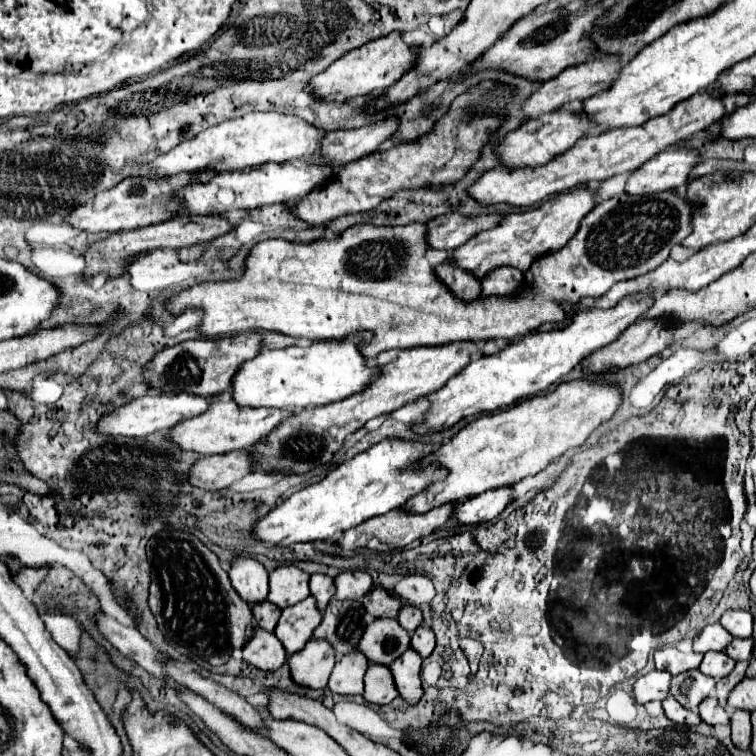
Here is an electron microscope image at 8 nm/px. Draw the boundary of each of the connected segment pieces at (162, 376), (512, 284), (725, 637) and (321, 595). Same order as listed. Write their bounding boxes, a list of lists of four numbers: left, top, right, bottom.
[[147,332,263,396],[481,266,525,294],[693,624,733,652],[309,574,335,610]]

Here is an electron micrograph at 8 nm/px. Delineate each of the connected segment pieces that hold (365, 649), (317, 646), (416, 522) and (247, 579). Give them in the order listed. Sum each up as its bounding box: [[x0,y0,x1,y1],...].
[[359,618,409,664],[289,638,335,688],[337,504,455,552],[229,558,269,604]]

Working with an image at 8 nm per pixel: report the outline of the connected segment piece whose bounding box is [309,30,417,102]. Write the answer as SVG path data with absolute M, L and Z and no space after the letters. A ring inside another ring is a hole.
M399 30L381 36L377 40L371 40L367 44L363 44L361 48L355 48L351 52L347 52L345 56L341 56L339 60L335 60L325 72L317 74L309 88L317 98L323 100L337 100L343 102L351 96L361 96L361 94L379 94L383 90L387 90L389 86L393 86L395 82L399 82L399 78L411 70L411 66L415 66L417 62L417 52L411 44L407 44L403 40L403 34Z

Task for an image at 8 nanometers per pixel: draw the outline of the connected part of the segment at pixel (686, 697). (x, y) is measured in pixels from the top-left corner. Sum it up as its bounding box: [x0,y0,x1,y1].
[671,668,715,708]

